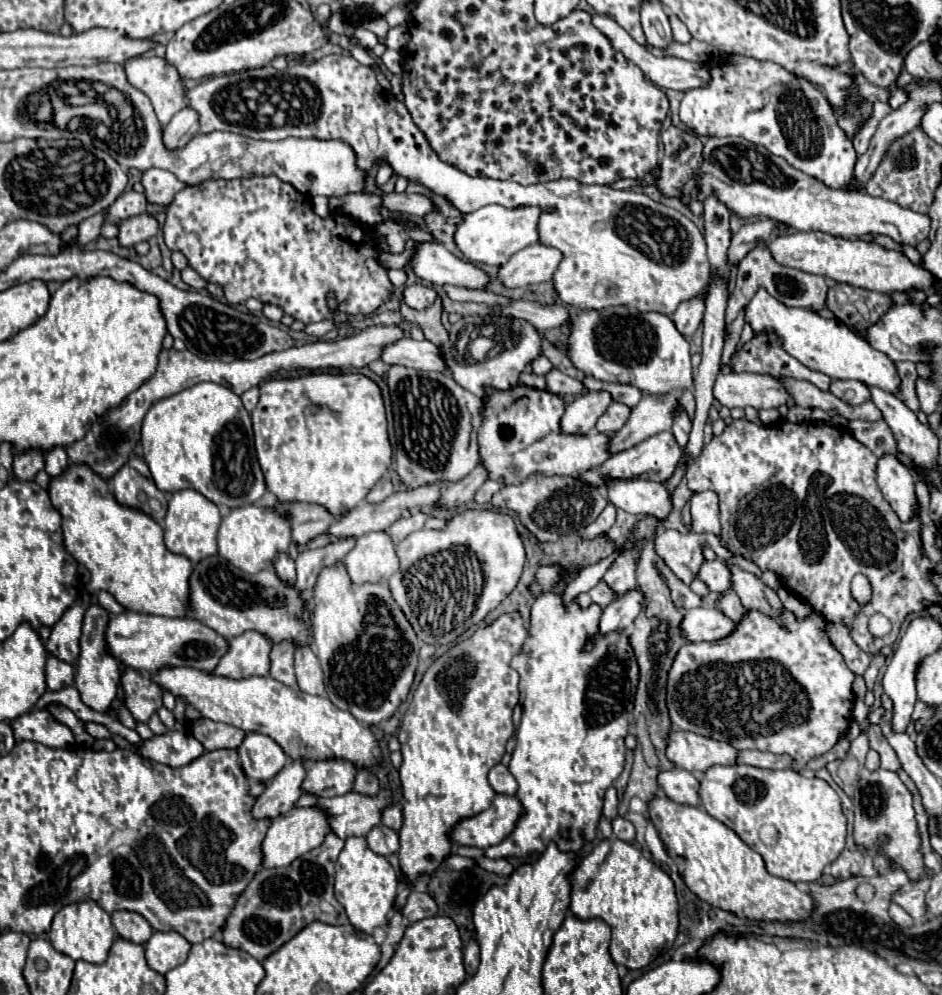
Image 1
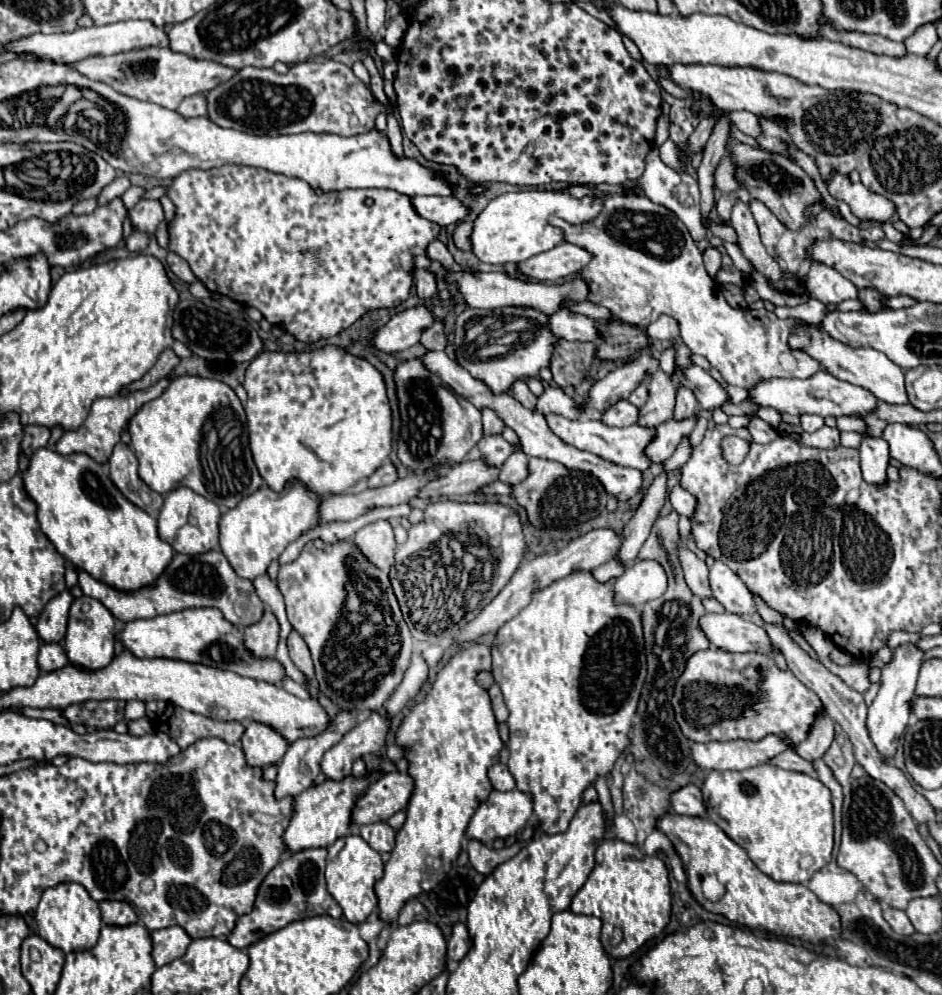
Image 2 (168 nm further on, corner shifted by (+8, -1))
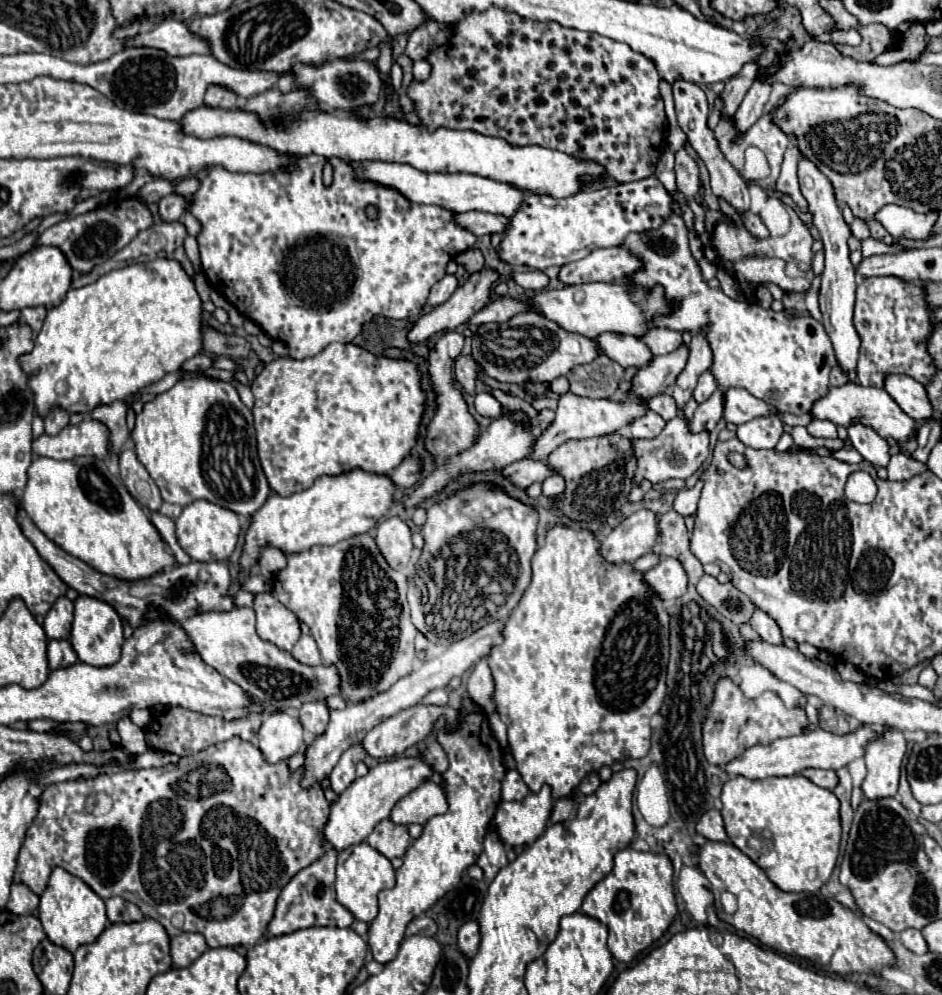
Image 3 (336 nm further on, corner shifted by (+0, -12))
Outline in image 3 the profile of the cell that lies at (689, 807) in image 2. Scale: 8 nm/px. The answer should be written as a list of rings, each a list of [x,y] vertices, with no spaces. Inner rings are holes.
[[[709,810],[697,824],[697,832],[713,842],[727,842],[727,832],[719,810]]]

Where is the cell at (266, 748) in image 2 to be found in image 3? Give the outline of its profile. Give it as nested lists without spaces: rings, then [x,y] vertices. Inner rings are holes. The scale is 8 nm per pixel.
[[[277,710],[265,716],[259,730],[259,748],[263,756],[275,764],[277,760],[287,760],[305,746],[303,726],[297,716],[291,716],[285,710]]]

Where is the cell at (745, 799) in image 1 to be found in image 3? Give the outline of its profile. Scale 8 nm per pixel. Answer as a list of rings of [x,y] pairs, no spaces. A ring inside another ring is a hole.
[[[735,776],[721,792],[729,842],[745,852],[785,892],[817,892],[831,876],[841,840],[837,796],[805,776],[749,780]]]

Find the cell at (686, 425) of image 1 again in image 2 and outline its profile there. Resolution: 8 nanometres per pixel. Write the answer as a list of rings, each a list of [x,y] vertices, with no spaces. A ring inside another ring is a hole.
[[[679,389],[677,393],[677,403],[675,403],[675,421],[683,421],[689,415],[693,415],[697,409],[697,399],[693,397],[693,393],[689,393],[689,389]]]

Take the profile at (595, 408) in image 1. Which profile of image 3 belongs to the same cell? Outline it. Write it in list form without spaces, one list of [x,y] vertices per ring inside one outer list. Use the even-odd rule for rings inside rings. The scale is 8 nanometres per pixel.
[[[689,346],[677,348],[677,352],[655,356],[649,368],[639,368],[633,378],[633,396],[635,398],[651,398],[661,392],[669,392],[673,388],[677,376],[683,372],[689,358]]]

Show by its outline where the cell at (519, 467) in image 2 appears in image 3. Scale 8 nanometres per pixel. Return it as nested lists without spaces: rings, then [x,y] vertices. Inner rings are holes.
[[[557,474],[557,476],[551,476],[549,480],[543,482],[543,494],[553,498],[553,496],[561,496],[565,492],[565,480]]]

